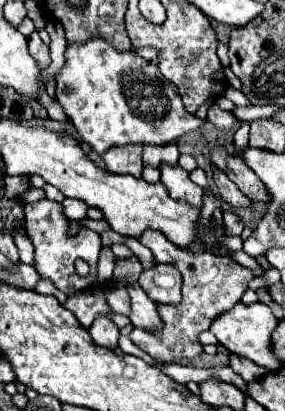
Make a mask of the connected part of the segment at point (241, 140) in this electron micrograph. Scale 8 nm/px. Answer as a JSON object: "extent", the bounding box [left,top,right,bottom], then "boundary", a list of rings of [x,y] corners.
{"extent":[234,122,250,150],"boundary":[[[243,122],[241,127],[234,135],[234,144],[237,150],[242,150],[248,147],[250,124]]]}

